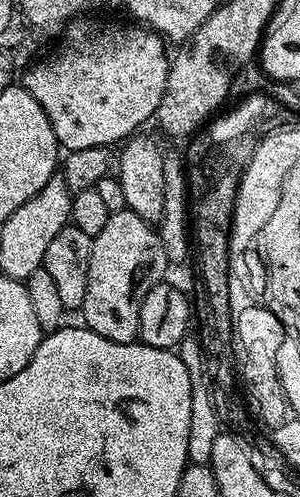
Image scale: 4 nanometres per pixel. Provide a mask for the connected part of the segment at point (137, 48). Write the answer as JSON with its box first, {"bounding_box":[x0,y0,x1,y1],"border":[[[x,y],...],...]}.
{"bounding_box":[24,17,171,152],"border":[[[79,17],[73,23],[67,23],[65,31],[60,36],[60,42],[57,44],[57,47],[59,46],[58,51],[52,52],[47,59],[39,58],[33,65],[25,68],[25,71],[27,70],[26,80],[24,80],[25,89],[32,97],[36,97],[40,109],[44,109],[44,113],[50,119],[52,133],[56,133],[59,148],[65,149],[67,152],[75,151],[76,149],[92,149],[93,147],[110,147],[118,142],[118,144],[121,144],[131,138],[141,128],[138,127],[141,123],[151,122],[155,118],[157,107],[160,105],[161,94],[164,93],[165,81],[168,77],[171,62],[168,58],[168,53],[166,55],[167,44],[162,36],[156,31],[151,31],[149,27],[145,25],[121,27],[118,23],[93,23],[90,19],[93,18]]]}

